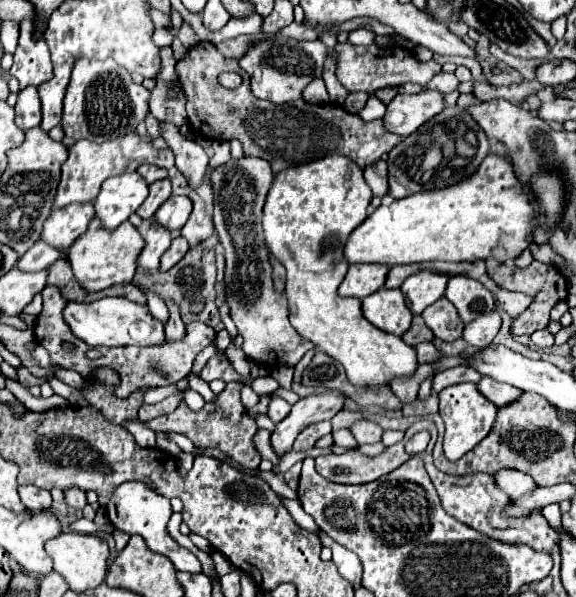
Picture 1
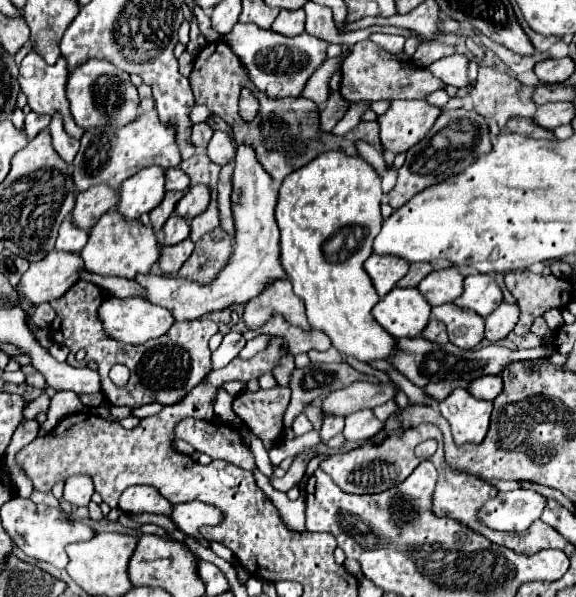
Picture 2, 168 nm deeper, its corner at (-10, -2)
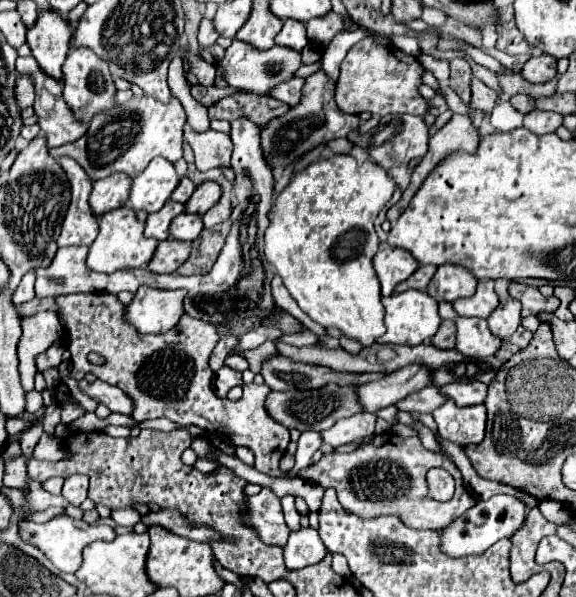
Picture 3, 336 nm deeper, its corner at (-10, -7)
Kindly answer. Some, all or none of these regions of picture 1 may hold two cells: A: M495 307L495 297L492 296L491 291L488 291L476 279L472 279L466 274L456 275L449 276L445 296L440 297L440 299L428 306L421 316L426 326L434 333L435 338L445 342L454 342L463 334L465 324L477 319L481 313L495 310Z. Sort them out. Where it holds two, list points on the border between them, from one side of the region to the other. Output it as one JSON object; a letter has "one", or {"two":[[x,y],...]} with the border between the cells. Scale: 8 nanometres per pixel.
{"A":{"two":[[446,296],[458,316],[465,323]]}}

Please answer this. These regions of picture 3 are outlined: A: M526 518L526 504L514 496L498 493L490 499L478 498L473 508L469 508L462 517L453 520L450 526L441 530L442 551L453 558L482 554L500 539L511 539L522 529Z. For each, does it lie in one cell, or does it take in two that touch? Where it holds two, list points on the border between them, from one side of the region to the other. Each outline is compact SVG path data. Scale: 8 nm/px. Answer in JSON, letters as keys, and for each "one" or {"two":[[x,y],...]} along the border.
{"A":"one"}

